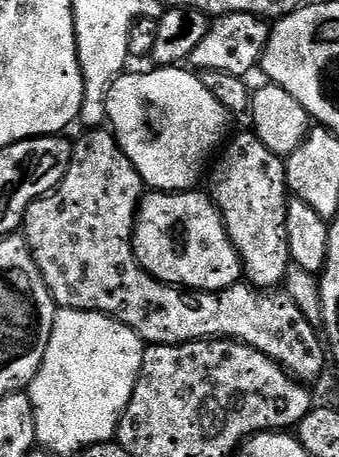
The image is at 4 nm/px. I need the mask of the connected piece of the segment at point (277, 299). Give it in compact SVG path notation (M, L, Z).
M87 130L82 133L84 136L74 141L71 149L71 161L69 170L65 170L65 178L52 192L48 192L41 200L35 200L27 213L23 216L21 225L21 235L27 241L29 250L33 254L33 262L37 270L41 270L41 278L45 278L45 286L51 292L51 297L55 299L59 308L72 308L82 312L103 312L106 316L111 316L117 322L129 326L147 344L184 344L190 340L239 340L242 344L247 344L253 350L265 354L273 362L277 362L291 376L304 382L312 382L319 376L319 344L321 348L321 336L313 325L307 321L307 316L303 313L303 308L284 290L272 290L270 288L257 288L246 282L235 284L232 288L226 288L220 292L192 292L184 290L178 286L170 284L160 284L154 280L148 272L139 265L135 259L135 254L131 250L131 230L135 227L135 211L139 209L139 201L145 195L145 185L142 178L137 174L133 162L121 150L121 146L115 140L114 132L110 130Z

